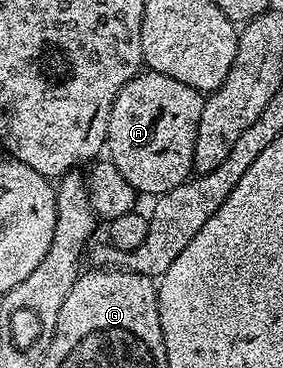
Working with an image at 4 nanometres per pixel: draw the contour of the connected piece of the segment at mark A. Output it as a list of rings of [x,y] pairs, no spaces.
[[[152,72],[138,73],[136,78],[132,78],[122,88],[119,96],[115,96],[107,128],[107,158],[115,164],[115,168],[119,168],[119,172],[123,172],[127,184],[131,184],[131,188],[135,188],[138,195],[166,194],[171,192],[171,188],[179,188],[179,184],[186,182],[194,173],[195,136],[204,103],[202,91],[187,84],[179,84],[179,80],[171,80],[171,76]]]

